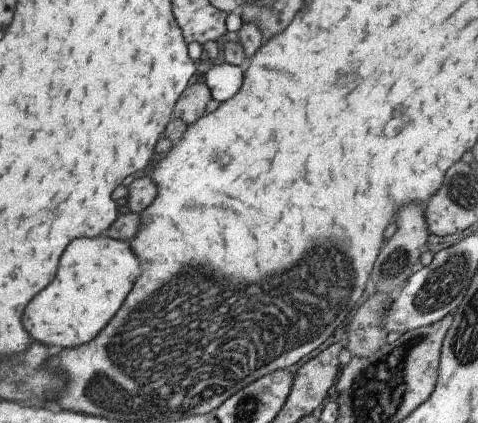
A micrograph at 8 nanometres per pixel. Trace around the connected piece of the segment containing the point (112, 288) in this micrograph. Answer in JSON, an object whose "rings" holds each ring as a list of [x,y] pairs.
{"rings":[[[108,237],[76,238],[64,248],[54,280],[26,304],[22,326],[30,338],[42,344],[68,349],[82,346],[114,316],[138,274],[138,262],[124,241]]]}

